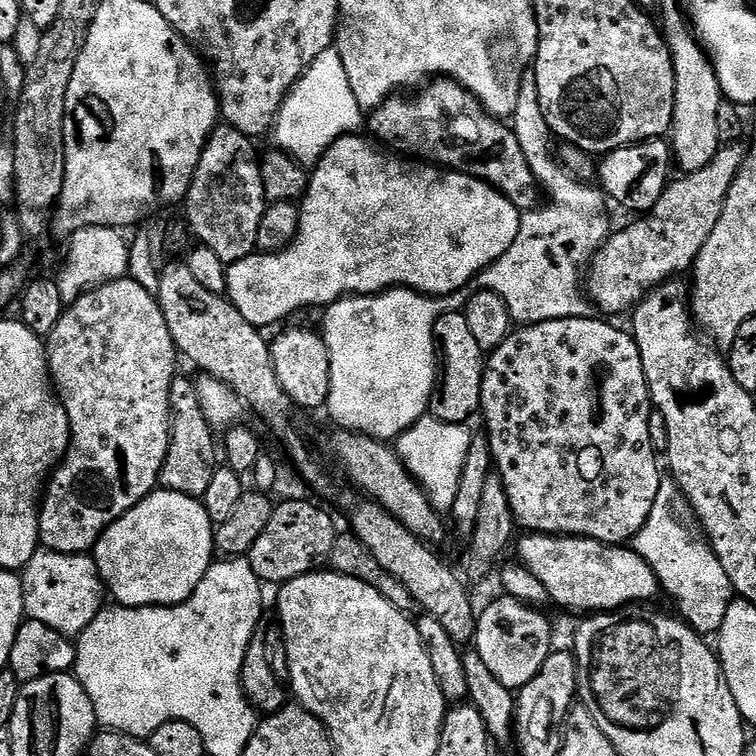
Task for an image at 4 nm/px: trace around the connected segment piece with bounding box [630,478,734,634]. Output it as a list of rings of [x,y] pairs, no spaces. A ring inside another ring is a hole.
[[[671,478],[661,479],[660,489],[658,490],[658,498],[654,498],[654,510],[650,510],[650,518],[646,518],[646,526],[642,526],[642,530],[638,530],[638,534],[630,541],[630,547],[633,552],[638,553],[644,561],[650,566],[650,570],[654,570],[654,574],[658,578],[658,582],[660,583],[660,587],[662,589],[663,595],[666,597],[669,596],[670,599],[673,600],[674,603],[680,607],[679,615],[683,617],[686,621],[688,627],[694,629],[694,631],[699,632],[701,634],[716,634],[720,631],[720,627],[722,626],[723,618],[726,617],[727,607],[730,606],[734,599],[734,593],[732,590],[732,583],[730,582],[730,578],[726,578],[726,570],[722,570],[722,562],[718,562],[718,558],[712,552],[712,545],[705,542],[699,535],[692,536],[692,532],[687,528],[686,525],[680,521],[680,516],[676,513],[676,496],[678,500],[678,489],[676,487],[675,480]]]

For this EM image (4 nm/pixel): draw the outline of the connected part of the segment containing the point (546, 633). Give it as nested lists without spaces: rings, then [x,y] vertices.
[[[501,595],[485,612],[479,613],[474,637],[474,651],[490,666],[494,678],[509,690],[519,690],[538,674],[542,662],[553,651],[552,628],[543,611]]]

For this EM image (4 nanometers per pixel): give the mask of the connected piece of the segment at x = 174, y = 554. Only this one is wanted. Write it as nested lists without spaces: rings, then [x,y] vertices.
[[[154,490],[100,535],[94,559],[107,595],[111,599],[113,596],[117,605],[125,608],[171,608],[174,604],[186,602],[190,594],[194,594],[198,582],[202,582],[206,570],[214,562],[215,550],[216,533],[212,519],[197,497]]]

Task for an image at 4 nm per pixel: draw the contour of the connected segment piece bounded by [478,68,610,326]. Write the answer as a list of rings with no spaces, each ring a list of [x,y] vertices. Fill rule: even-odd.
[[[528,69],[522,76],[522,84],[518,90],[518,104],[515,106],[514,116],[511,117],[510,127],[518,138],[518,146],[522,146],[526,154],[532,173],[542,185],[543,195],[544,192],[548,195],[549,204],[541,203],[521,215],[518,238],[514,238],[514,246],[510,246],[510,250],[506,250],[506,254],[502,254],[498,262],[494,262],[485,272],[480,273],[479,287],[485,292],[493,292],[498,298],[502,298],[502,302],[506,302],[506,310],[510,310],[513,321],[520,326],[550,322],[558,318],[592,316],[594,308],[586,295],[586,269],[592,263],[592,257],[595,256],[596,251],[604,245],[610,235],[610,227],[608,228],[610,204],[599,187],[576,179],[560,163],[554,148],[552,152],[554,137],[545,115],[542,114],[541,103],[538,102],[535,69]]]

